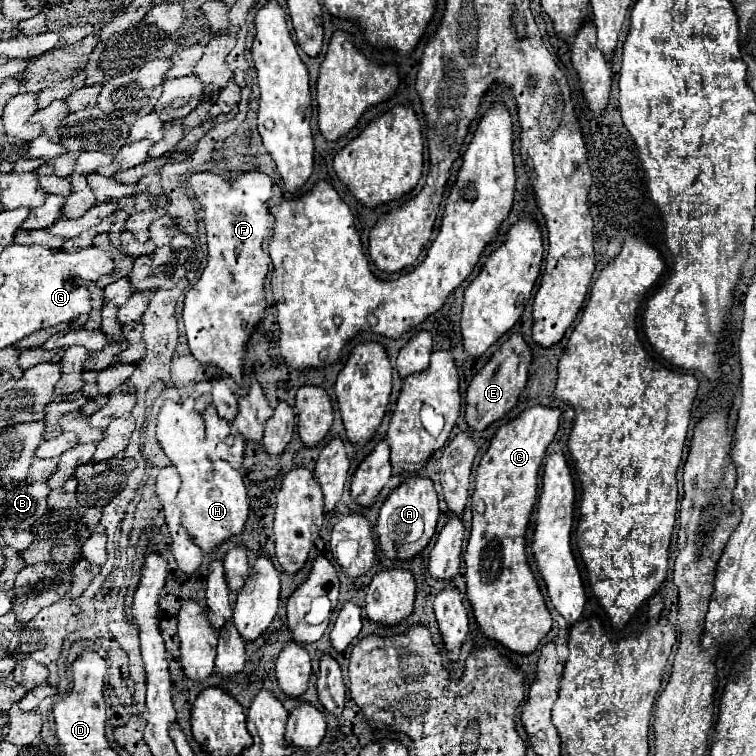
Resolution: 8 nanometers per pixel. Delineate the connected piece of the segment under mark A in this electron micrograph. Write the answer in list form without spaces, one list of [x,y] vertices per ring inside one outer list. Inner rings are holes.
[[[412,476],[404,480],[398,488],[392,490],[392,494],[380,506],[380,516],[376,522],[380,548],[386,552],[388,558],[394,558],[394,552],[398,552],[398,558],[402,560],[414,558],[420,550],[424,550],[424,546],[432,538],[438,516],[440,510],[438,510],[438,494],[434,490],[434,482],[424,476]]]

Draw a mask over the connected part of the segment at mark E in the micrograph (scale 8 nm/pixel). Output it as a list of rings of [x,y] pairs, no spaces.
[[[516,332],[490,356],[490,360],[482,366],[482,370],[476,372],[466,390],[466,422],[474,430],[484,430],[488,424],[500,420],[506,412],[510,412],[516,406],[518,396],[528,380],[530,362],[532,362],[532,348],[526,344],[524,336]]]

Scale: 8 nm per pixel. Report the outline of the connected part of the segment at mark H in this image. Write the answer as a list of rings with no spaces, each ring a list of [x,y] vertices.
[[[164,400],[156,422],[156,438],[182,478],[178,500],[184,514],[184,526],[202,552],[210,552],[222,540],[238,534],[244,528],[250,506],[242,474],[226,460],[214,460],[204,452],[204,420],[200,412],[186,410],[182,402]]]

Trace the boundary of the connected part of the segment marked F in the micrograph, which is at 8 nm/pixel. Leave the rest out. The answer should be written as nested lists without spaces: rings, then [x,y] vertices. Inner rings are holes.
[[[206,170],[192,174],[188,178],[188,188],[194,192],[196,202],[204,212],[204,228],[208,238],[208,264],[200,280],[186,292],[184,298],[182,320],[184,320],[188,346],[198,362],[214,364],[222,368],[226,374],[234,376],[236,382],[240,382],[246,340],[250,338],[254,326],[262,320],[266,306],[264,278],[268,274],[270,256],[264,252],[264,242],[272,236],[272,224],[274,224],[274,218],[268,208],[268,202],[272,198],[272,178],[258,170],[242,172],[230,178],[226,178],[226,174]]]

